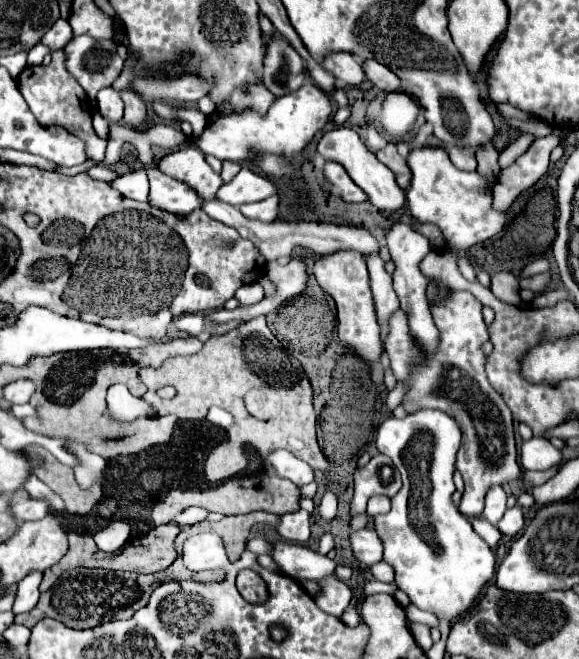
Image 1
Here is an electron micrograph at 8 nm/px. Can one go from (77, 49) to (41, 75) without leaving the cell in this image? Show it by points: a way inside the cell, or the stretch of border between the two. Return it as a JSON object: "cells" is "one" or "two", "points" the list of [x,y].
{"cells":"two","points":[[63,50],[67,58],[67,69],[76,77],[76,80],[82,85],[82,88],[86,91],[86,94],[88,95],[90,101]]}

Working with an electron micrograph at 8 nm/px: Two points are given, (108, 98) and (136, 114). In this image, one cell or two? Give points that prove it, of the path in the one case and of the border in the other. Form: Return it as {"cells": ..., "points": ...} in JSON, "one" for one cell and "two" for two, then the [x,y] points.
{"cells":"two","points":[[119,91],[120,98],[123,100],[125,106],[125,112],[124,117],[122,118],[122,122]]}

